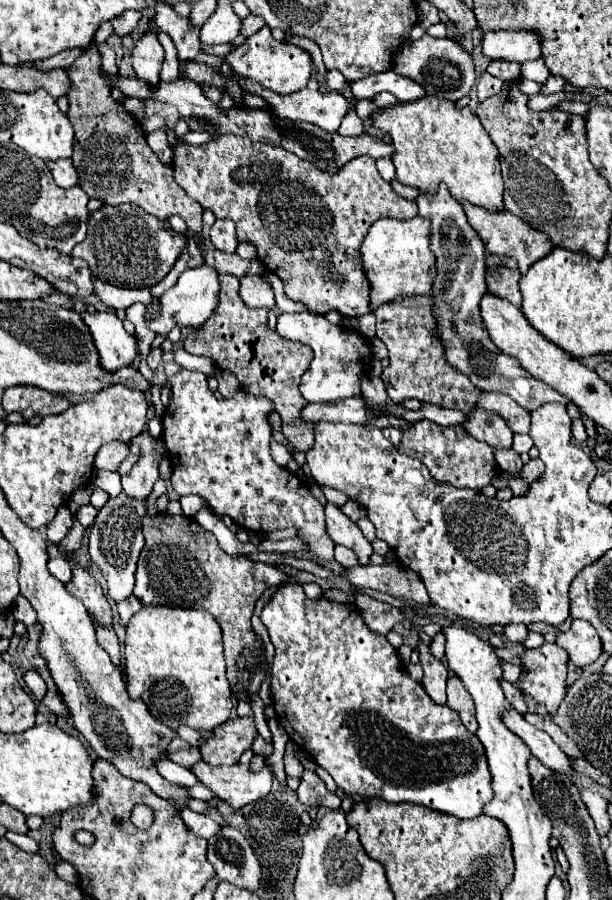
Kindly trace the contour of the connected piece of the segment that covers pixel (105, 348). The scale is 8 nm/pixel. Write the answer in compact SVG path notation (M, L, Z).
M99 311L95 315L83 313L93 343L99 351L99 365L107 373L115 373L121 367L127 367L137 355L137 337L129 335L115 313Z

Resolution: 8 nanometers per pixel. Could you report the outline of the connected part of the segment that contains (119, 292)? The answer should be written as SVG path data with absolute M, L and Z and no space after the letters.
M91 277L91 283L93 283L93 295L107 307L129 307L137 301L145 305L153 303L153 295L149 289L125 289L105 283L97 277Z

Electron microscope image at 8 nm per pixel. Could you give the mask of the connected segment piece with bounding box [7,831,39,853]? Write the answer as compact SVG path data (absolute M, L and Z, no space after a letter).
M7 831L7 839L11 843L15 843L17 847L21 847L23 851L31 851L31 853L37 853L39 851L39 843L35 839L31 839L29 835L21 835L21 833L13 833L13 831Z

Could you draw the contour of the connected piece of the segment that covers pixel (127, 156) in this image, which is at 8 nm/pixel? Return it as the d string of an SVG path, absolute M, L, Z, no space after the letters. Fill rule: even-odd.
M91 43L65 71L71 81L71 89L67 91L67 117L75 129L71 161L79 175L79 187L91 199L99 199L105 205L137 203L151 215L157 215L157 219L167 219L173 213L181 215L193 231L201 233L203 207L185 195L173 179L171 163L157 159L145 141L145 131L139 121L111 97L111 87L101 75L101 53L97 45Z

